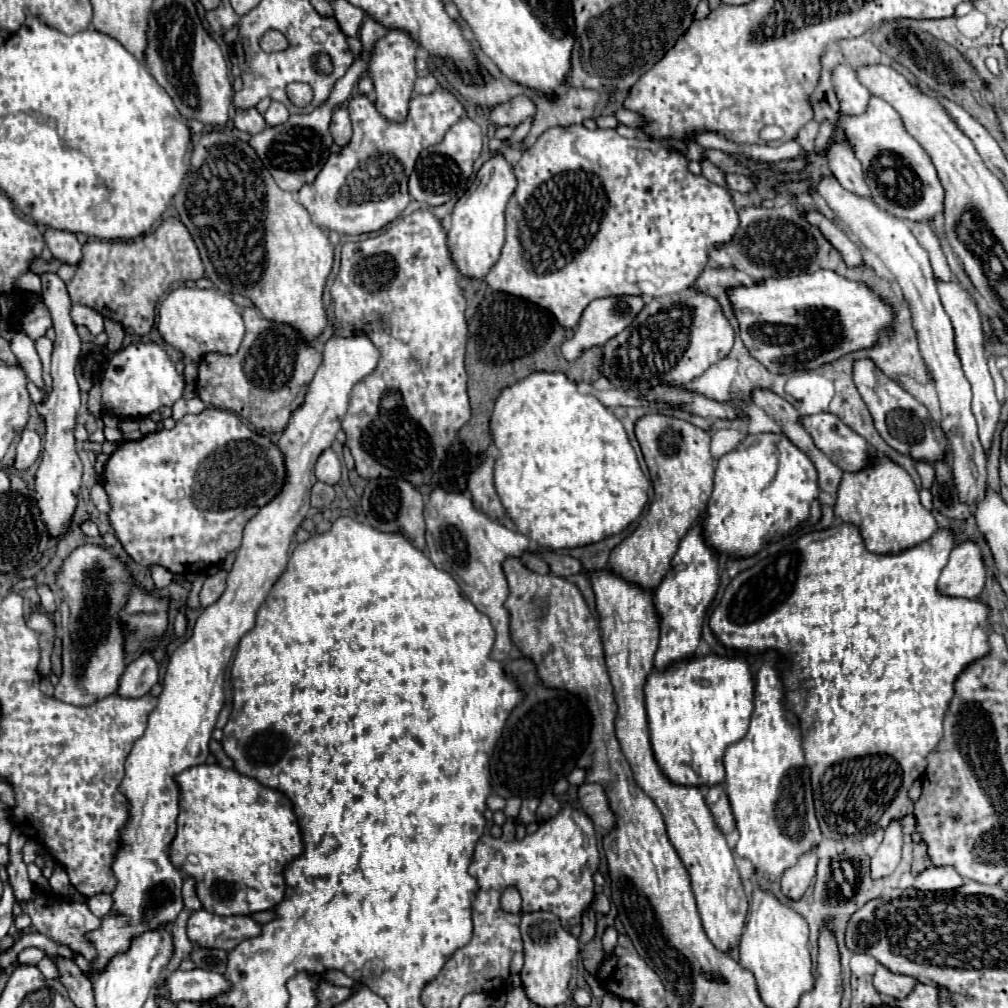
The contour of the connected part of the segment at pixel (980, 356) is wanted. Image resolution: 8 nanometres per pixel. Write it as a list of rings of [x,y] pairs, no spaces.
[[[937,279],[937,291],[941,297],[941,303],[945,307],[945,313],[949,315],[953,329],[955,329],[955,347],[957,347],[957,357],[963,365],[965,377],[971,383],[973,389],[973,415],[977,419],[979,425],[979,439],[985,447],[985,451],[989,451],[991,447],[991,439],[997,427],[997,419],[999,419],[999,401],[995,397],[995,389],[993,389],[993,379],[989,375],[987,369],[987,351],[985,351],[985,333],[983,333],[983,321],[979,315],[979,309],[973,301],[973,297],[967,293],[967,289],[957,281],[941,281]]]

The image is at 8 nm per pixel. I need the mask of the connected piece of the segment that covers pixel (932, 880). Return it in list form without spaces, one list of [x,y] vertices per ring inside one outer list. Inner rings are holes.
[[[929,867],[915,877],[913,887],[921,891],[945,891],[963,885],[963,877],[951,867]]]

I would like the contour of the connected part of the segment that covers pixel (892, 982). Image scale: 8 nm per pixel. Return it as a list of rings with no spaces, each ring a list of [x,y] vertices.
[[[881,963],[877,965],[877,971],[875,971],[875,977],[873,977],[873,985],[879,993],[883,995],[891,995],[893,999],[901,999],[905,995],[911,993],[911,989],[915,987],[917,979],[913,977],[907,977],[907,975],[897,975],[897,973],[891,973],[887,967],[883,967]]]

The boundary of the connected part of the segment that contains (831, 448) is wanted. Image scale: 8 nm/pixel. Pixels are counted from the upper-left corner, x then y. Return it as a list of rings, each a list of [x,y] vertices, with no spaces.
[[[833,413],[803,415],[801,425],[813,437],[815,445],[843,471],[859,471],[869,463],[869,443]]]

